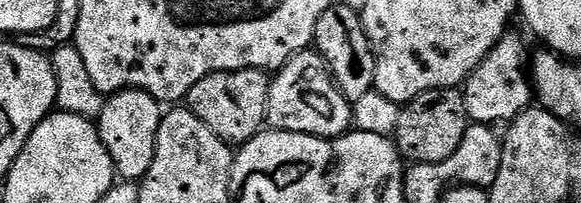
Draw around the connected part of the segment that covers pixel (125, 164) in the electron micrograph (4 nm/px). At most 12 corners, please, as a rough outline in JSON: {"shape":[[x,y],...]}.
{"shape":[[139,89],[104,100],[99,138],[118,176],[149,171],[160,102]]}

